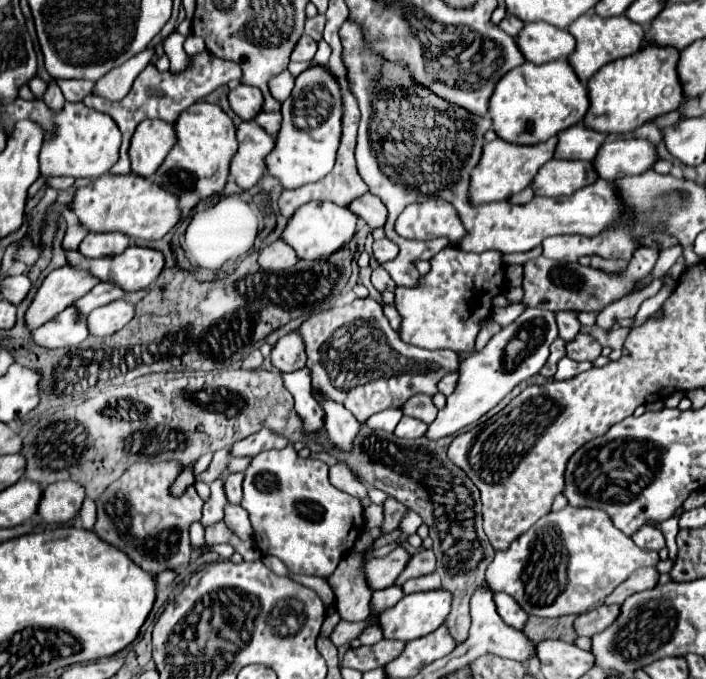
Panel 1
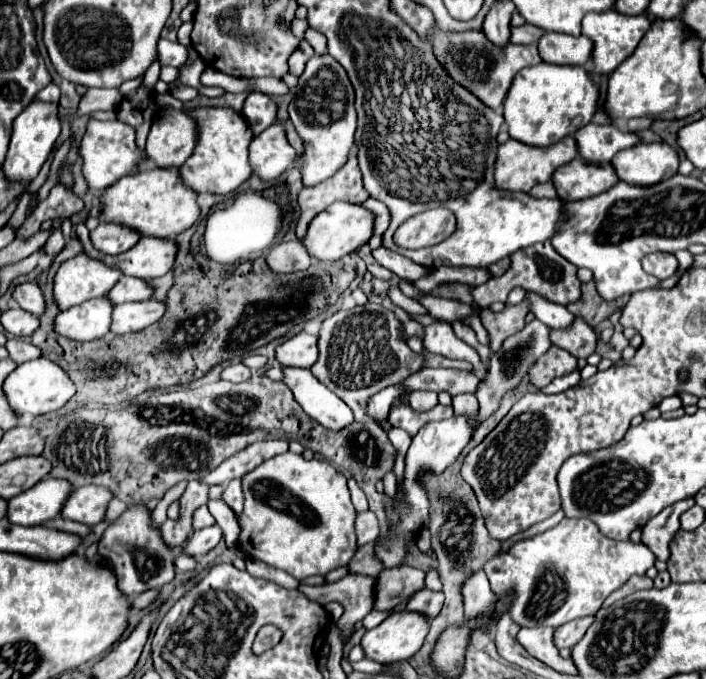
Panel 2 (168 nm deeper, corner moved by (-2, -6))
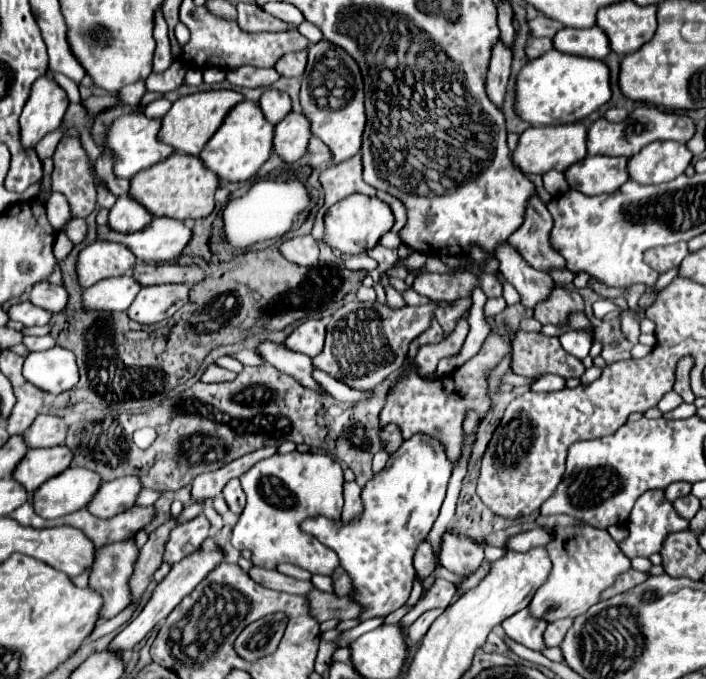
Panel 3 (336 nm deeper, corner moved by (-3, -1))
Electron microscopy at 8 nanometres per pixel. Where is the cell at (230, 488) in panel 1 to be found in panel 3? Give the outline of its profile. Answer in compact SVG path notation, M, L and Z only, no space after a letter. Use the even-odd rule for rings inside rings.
M234 478L232 482L228 482L226 486L224 486L224 500L226 500L226 504L228 504L228 508L234 512L234 514L242 514L242 510L244 510L244 504L246 504L246 494L244 494L244 490L242 490L242 486L240 486L240 480L238 478Z

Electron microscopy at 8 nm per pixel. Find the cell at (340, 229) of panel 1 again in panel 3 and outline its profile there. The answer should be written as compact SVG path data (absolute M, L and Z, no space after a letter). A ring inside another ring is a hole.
M352 194L328 208L324 216L324 224L326 224L324 244L338 248L342 254L362 254L374 248L380 242L380 238L386 232L390 232L390 228L394 226L394 214L390 206L376 196L370 198L364 194Z

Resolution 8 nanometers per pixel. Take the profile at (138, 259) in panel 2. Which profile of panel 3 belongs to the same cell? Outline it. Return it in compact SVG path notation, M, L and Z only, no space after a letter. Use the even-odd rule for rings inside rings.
M106 212L98 214L98 238L126 244L138 260L170 262L180 256L192 238L192 230L176 218L154 218L144 230L132 234L116 234L106 222Z

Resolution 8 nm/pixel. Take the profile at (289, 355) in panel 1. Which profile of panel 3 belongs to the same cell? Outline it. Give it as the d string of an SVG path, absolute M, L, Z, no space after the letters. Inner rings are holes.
M306 320L304 324L300 324L288 338L286 338L286 346L290 350L308 354L310 358L318 356L324 348L324 336L326 336L326 326L320 320Z

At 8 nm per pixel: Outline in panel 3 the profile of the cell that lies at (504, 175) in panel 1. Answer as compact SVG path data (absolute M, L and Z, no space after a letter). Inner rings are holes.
M582 122L568 124L568 126L532 126L520 136L520 144L512 154L512 160L520 166L524 172L534 174L546 174L548 170L566 172L572 164L586 158L586 136L588 130Z

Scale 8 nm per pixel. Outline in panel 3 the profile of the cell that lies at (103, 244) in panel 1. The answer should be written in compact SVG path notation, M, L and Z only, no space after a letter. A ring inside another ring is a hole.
M120 196L116 200L114 208L110 210L110 220L108 220L110 228L118 232L136 232L148 226L148 222L152 222L152 214L148 214L148 210L140 206L140 202L128 196Z

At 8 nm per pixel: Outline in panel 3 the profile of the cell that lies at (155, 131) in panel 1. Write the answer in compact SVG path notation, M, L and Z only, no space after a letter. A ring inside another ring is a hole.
M210 90L210 92L196 92L178 98L168 114L162 118L162 130L160 130L160 140L174 146L178 152L194 154L198 156L200 150L206 146L206 142L214 136L214 132L222 126L226 114L242 102L244 96L234 90Z

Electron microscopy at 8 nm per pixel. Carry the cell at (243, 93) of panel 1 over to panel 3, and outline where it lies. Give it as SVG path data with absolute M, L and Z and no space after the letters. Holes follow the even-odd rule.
M266 90L260 98L260 108L262 108L268 122L278 124L292 110L292 100L286 92Z

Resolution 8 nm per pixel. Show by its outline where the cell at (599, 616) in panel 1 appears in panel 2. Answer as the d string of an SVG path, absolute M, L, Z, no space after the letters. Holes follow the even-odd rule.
M581 617L581 619L573 619L561 627L555 629L555 645L559 649L563 647L573 647L575 643L579 643L579 639L583 639L583 631L587 631L587 627L595 621L595 617Z

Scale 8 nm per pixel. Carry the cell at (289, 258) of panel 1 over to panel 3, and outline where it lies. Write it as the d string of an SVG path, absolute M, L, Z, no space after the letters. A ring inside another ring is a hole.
M312 236L292 238L282 242L280 252L286 260L300 264L300 266L312 266L318 260L318 242Z

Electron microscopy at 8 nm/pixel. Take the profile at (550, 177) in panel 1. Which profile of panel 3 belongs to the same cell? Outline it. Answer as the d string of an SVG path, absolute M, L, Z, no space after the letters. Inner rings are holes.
M586 156L582 162L566 170L566 180L572 190L588 196L616 192L628 180L626 164L628 158Z

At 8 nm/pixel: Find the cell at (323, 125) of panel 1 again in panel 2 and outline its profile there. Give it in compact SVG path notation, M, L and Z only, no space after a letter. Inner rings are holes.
M315 55L307 61L307 67L299 77L299 83L293 91L293 101L289 105L289 117L299 137L303 139L303 153L297 157L297 161L305 187L319 185L345 165L357 127L353 101L355 93L349 77L331 55Z

